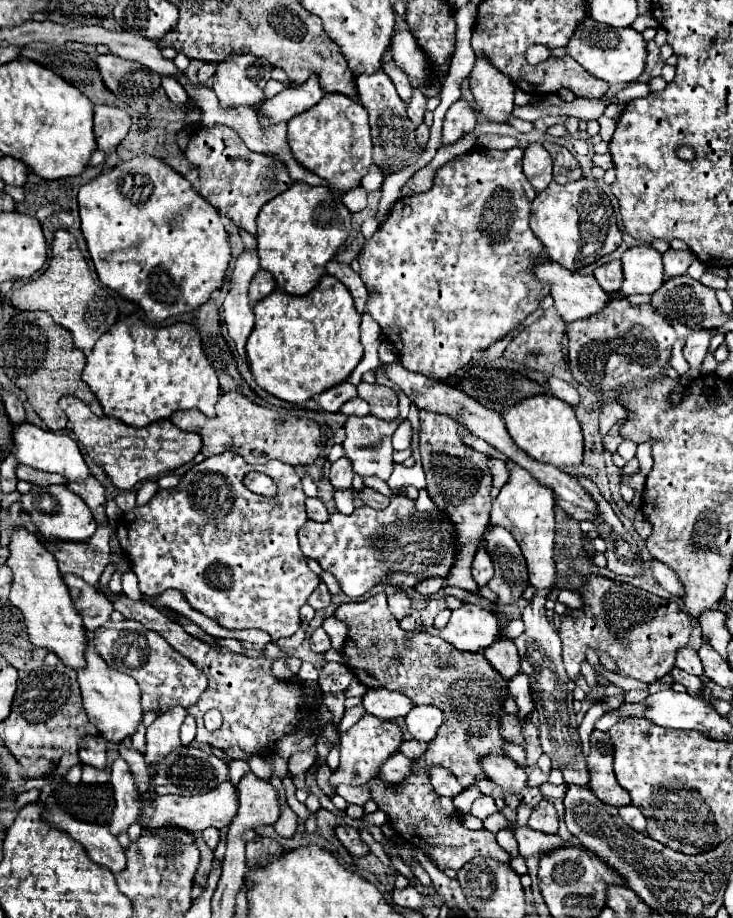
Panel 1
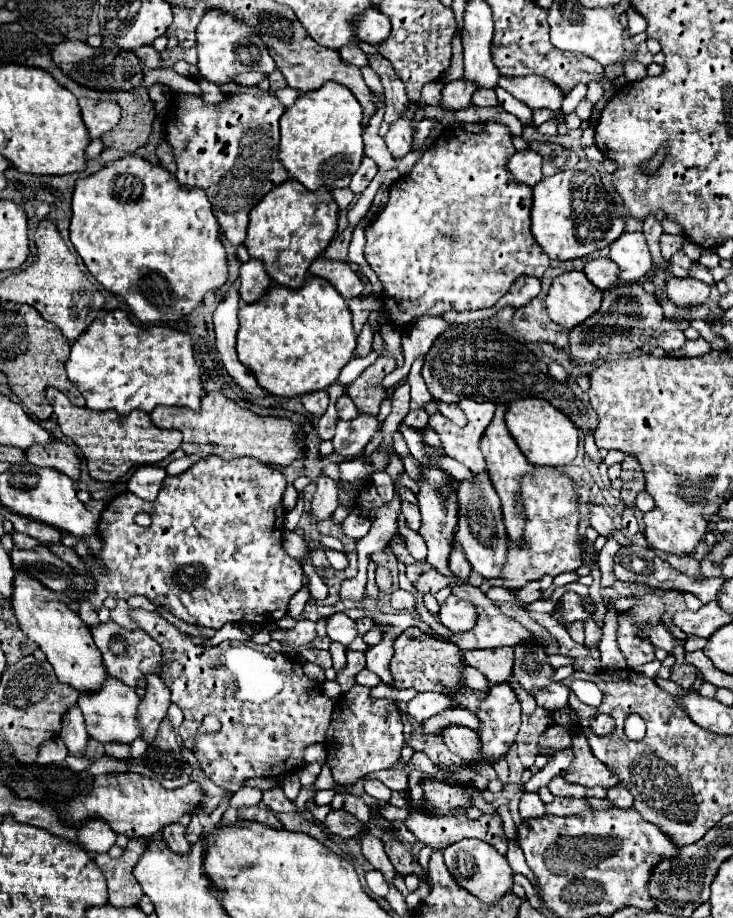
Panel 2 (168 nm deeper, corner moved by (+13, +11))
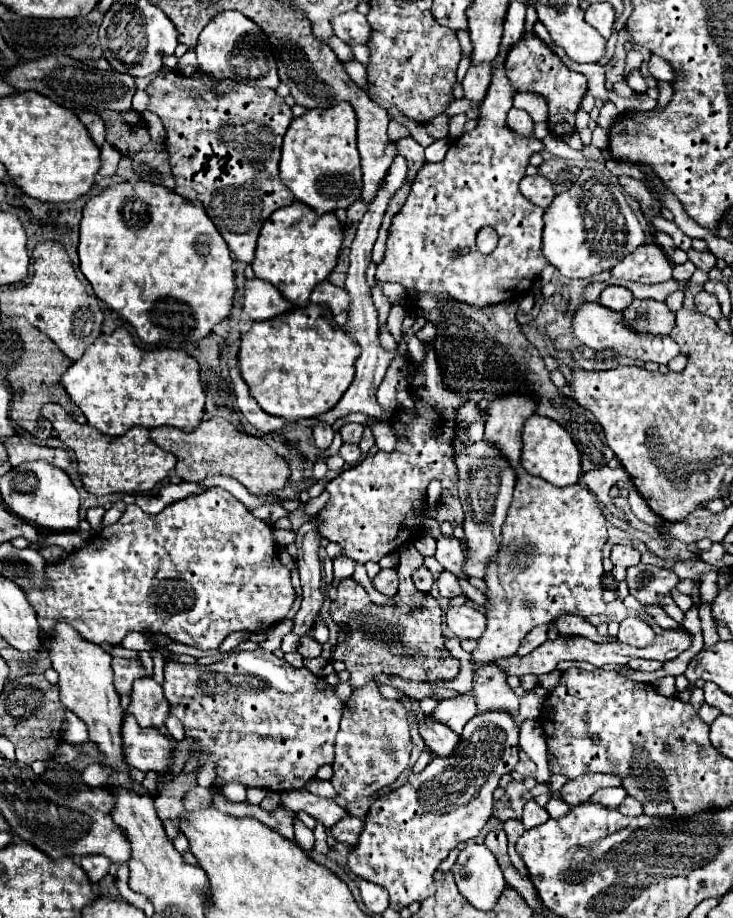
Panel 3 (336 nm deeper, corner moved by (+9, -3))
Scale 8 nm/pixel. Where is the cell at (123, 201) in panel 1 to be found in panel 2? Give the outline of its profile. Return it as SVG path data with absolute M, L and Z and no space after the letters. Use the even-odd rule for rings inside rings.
M126 156L122 160L116 160L108 166L104 166L102 170L98 170L92 176L80 178L74 188L72 212L74 214L72 214L72 222L70 222L70 242L74 244L76 252L84 260L86 268L108 292L122 296L126 300L126 304L130 306L132 314L136 316L136 320L140 320L144 324L148 324L148 322L176 322L182 316L188 316L204 300L204 296L208 292L216 292L228 280L228 260L224 260L226 252L220 242L220 226L212 214L212 206L210 206L206 194L202 192L202 188L180 188L178 180L168 170L164 170L162 166L154 166L154 164L146 162L144 158Z

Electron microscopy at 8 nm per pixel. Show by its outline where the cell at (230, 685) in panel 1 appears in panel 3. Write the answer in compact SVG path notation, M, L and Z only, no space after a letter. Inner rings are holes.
M268 650L236 652L228 660L210 666L170 660L164 666L162 688L172 714L184 724L186 738L200 740L200 744L208 748L208 757L218 771L214 782L214 788L218 790L228 782L240 782L246 788L264 788L272 792L300 790L316 776L322 764L332 764L334 760L334 738L344 704L340 704L332 686L318 690L316 676L308 668L294 668ZM211 752L222 754L224 764L217 764L218 760Z

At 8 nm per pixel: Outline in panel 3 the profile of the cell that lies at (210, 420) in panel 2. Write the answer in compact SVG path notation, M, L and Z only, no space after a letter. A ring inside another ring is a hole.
M224 418L204 420L190 434L174 426L152 428L150 438L162 450L168 450L178 458L176 474L186 482L200 482L206 476L222 474L236 478L252 494L274 494L282 490L290 478L290 466L280 454L276 454L260 436L240 432Z

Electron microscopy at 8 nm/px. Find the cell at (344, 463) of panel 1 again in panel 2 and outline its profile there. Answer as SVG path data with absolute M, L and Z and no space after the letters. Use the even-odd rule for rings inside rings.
M320 476L316 480L316 492L314 492L312 502L310 502L312 522L320 522L320 520L330 518L336 508L338 508L336 482L332 478L328 478L328 476Z

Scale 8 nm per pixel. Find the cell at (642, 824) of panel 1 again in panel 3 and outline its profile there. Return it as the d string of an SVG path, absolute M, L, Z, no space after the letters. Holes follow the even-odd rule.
M626 796L626 800L618 806L618 810L624 816L640 816L642 814L642 804L638 800L634 800L632 796Z

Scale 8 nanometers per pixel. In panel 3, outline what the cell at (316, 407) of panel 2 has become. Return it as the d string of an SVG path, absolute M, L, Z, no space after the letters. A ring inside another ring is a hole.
M314 422L312 424L312 434L314 434L314 442L316 442L316 446L320 450L324 450L324 448L328 448L332 444L334 430L332 430L330 424L326 426L326 422Z

